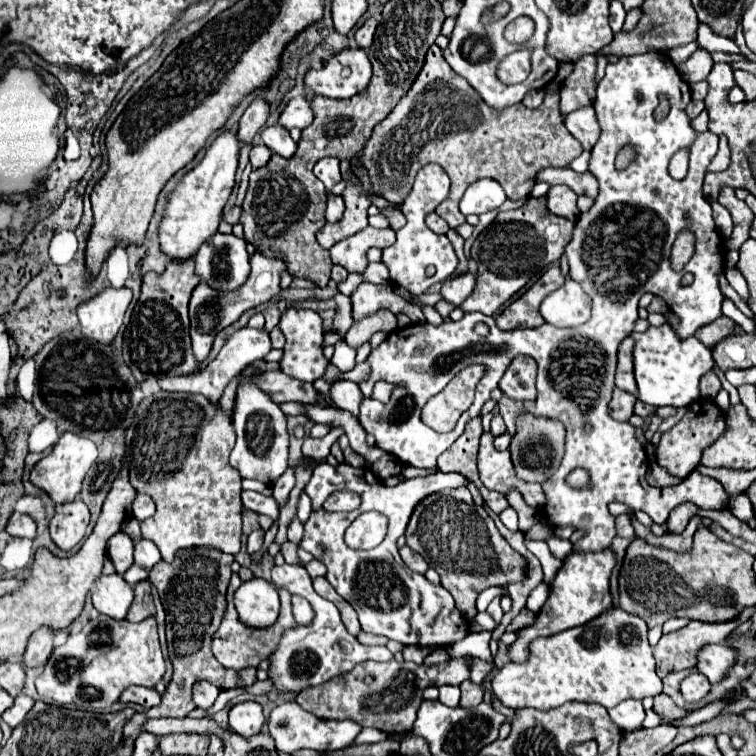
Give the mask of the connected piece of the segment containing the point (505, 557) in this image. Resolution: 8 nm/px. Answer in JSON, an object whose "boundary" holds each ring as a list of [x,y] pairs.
{"boundary":[[[468,488],[442,490],[424,498],[408,522],[406,544],[440,574],[440,584],[454,596],[466,620],[476,616],[476,598],[482,590],[524,578],[524,558],[500,536],[488,512],[472,502]]]}

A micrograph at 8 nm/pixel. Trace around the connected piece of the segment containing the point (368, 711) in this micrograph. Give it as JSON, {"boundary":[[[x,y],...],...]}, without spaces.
{"boundary":[[[450,658],[436,666],[414,662],[362,662],[354,670],[340,674],[316,688],[308,688],[296,696],[296,702],[306,712],[326,720],[354,720],[360,726],[378,728],[386,734],[404,734],[412,730],[416,712],[420,708],[420,692],[428,686],[462,684],[470,678],[472,662],[468,658]]]}

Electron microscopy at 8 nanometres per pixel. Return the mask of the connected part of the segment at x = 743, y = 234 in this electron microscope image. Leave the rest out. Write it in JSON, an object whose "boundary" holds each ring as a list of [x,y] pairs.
{"boundary":[[[722,186],[718,202],[730,212],[730,216],[734,220],[734,232],[732,232],[732,236],[728,240],[728,250],[738,250],[750,238],[748,232],[750,232],[750,224],[754,220],[754,214],[746,206],[746,202],[742,202],[742,200],[736,198],[734,188]]]}

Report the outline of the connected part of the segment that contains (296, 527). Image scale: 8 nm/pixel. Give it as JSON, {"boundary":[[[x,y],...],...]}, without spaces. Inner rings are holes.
{"boundary":[[[298,518],[290,524],[290,528],[288,528],[288,540],[292,542],[292,544],[296,544],[296,546],[300,546],[300,542],[302,542],[302,536],[304,536],[304,526],[298,522]]]}

